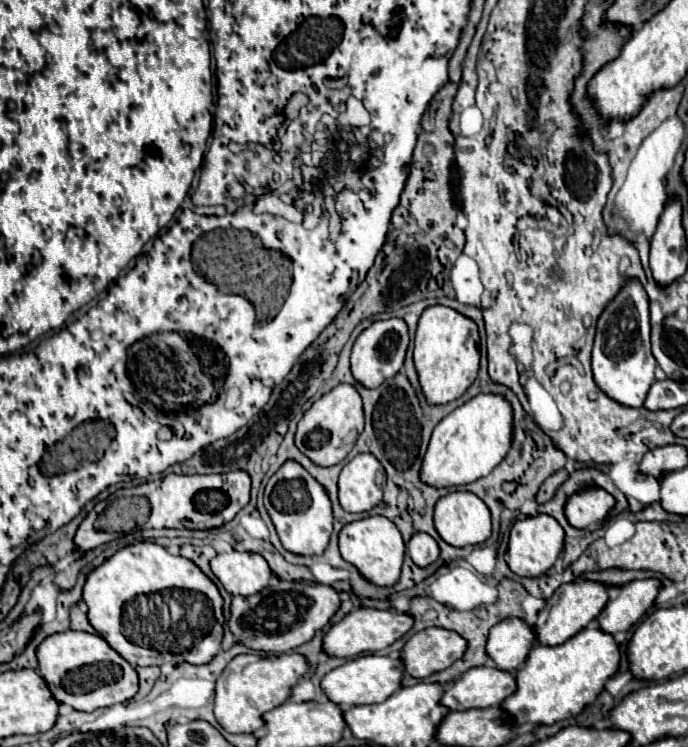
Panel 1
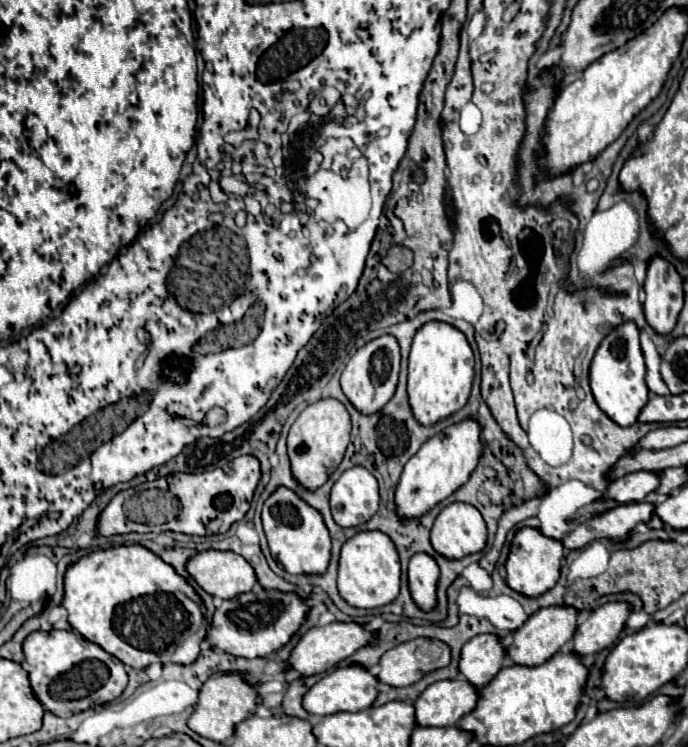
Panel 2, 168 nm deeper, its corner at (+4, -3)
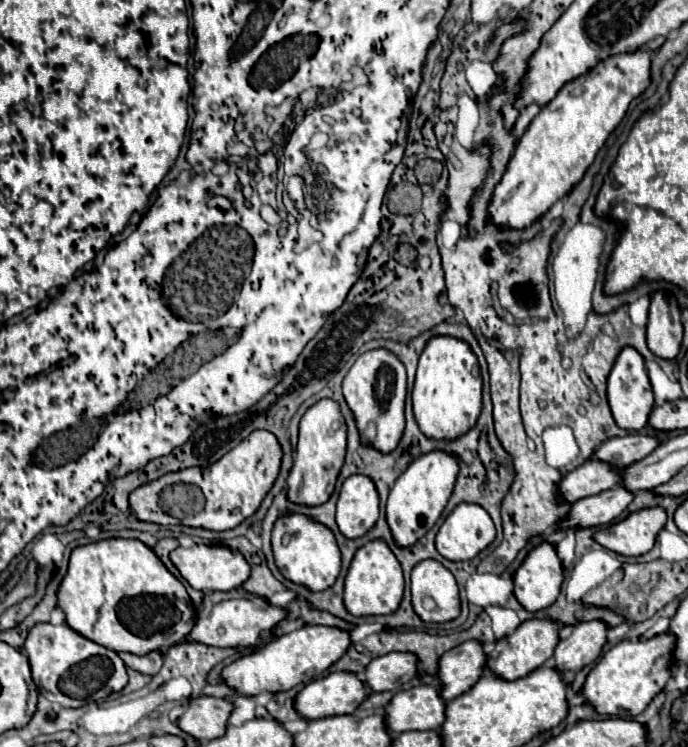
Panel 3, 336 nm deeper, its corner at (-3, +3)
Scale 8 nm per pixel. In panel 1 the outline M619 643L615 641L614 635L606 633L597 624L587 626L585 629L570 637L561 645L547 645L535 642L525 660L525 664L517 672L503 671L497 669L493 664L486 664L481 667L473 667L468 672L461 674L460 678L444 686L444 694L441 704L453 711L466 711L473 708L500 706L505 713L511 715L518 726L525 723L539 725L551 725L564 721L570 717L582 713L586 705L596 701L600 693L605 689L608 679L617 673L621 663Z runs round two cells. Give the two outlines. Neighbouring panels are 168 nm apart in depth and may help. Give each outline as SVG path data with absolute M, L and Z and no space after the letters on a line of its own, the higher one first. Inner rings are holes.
M597 624L570 637L561 645L535 642L525 664L515 672L517 691L507 697L500 707L511 715L518 726L525 723L551 725L582 713L586 705L596 701L608 679L617 673L621 663L619 643Z
M486 664L481 667L473 667L468 672L461 674L458 680L446 683L441 704L449 708L450 712L495 707L500 706L515 691L517 691L517 679L514 673L497 669L493 664Z

